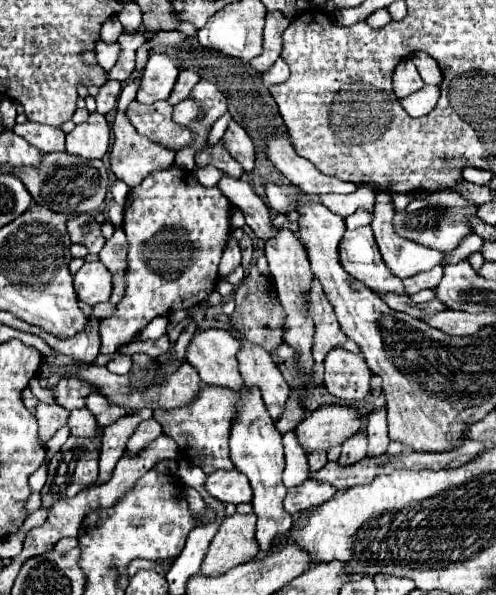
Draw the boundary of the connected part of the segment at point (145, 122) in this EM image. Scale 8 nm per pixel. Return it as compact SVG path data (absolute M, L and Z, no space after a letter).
M131 101L131 105L127 107L127 117L139 135L149 137L173 151L191 145L195 139L189 127L179 127L177 123L173 123L173 105L169 105L167 101L157 101L153 105Z

